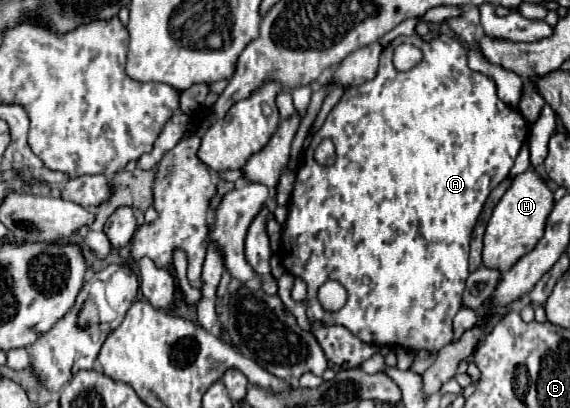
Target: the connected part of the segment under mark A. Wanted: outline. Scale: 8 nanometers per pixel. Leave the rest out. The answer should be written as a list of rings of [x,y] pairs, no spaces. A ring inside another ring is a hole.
[[[417,35],[393,39],[381,53],[377,77],[373,81],[367,81],[365,85],[349,87],[343,93],[343,97],[339,99],[339,103],[331,109],[323,127],[315,133],[315,137],[313,137],[313,141],[311,141],[311,145],[305,153],[303,167],[299,167],[297,177],[295,177],[295,187],[293,187],[293,193],[291,193],[291,201],[289,201],[289,207],[287,207],[289,213],[287,213],[287,221],[285,221],[285,229],[283,229],[281,263],[283,263],[287,273],[291,273],[293,277],[299,277],[307,283],[307,317],[309,317],[309,321],[323,321],[327,325],[343,325],[353,335],[357,335],[361,341],[365,341],[369,345],[399,345],[399,347],[405,347],[409,351],[419,351],[419,349],[439,351],[441,347],[445,347],[453,337],[451,323],[453,323],[455,313],[461,309],[461,295],[463,295],[463,289],[465,289],[465,281],[469,277],[467,257],[469,257],[471,231],[477,223],[477,217],[479,217],[483,203],[489,197],[489,193],[509,175],[509,171],[515,163],[515,157],[517,157],[523,141],[527,139],[527,135],[529,135],[529,123],[521,117],[519,111],[505,105],[497,97],[495,81],[489,79],[487,75],[475,73],[467,67],[467,49],[461,45],[461,41],[447,37],[447,35],[439,35],[431,43],[423,43]],[[407,41],[411,45],[421,47],[423,59],[421,59],[421,63],[417,63],[409,71],[397,71],[391,65],[391,55],[393,55],[393,49],[397,45],[407,43]],[[323,139],[331,139],[335,143],[335,149],[337,149],[337,163],[333,165],[333,167],[337,167],[337,173],[333,171],[333,177],[329,177],[329,167],[321,167],[313,159],[313,151],[317,149],[317,145]],[[329,279],[339,281],[347,289],[347,305],[343,309],[339,309],[337,313],[325,311],[321,307],[321,303],[317,301],[317,289]]]

